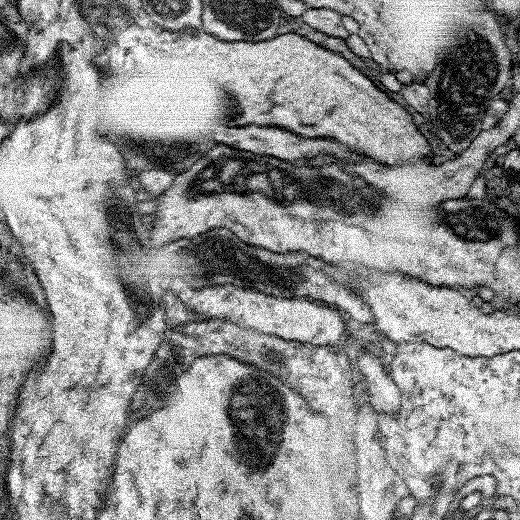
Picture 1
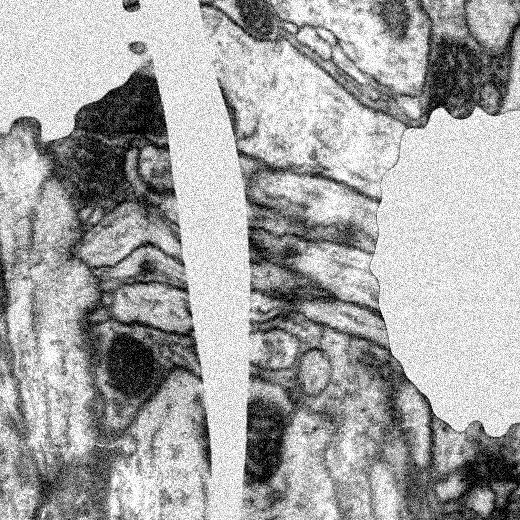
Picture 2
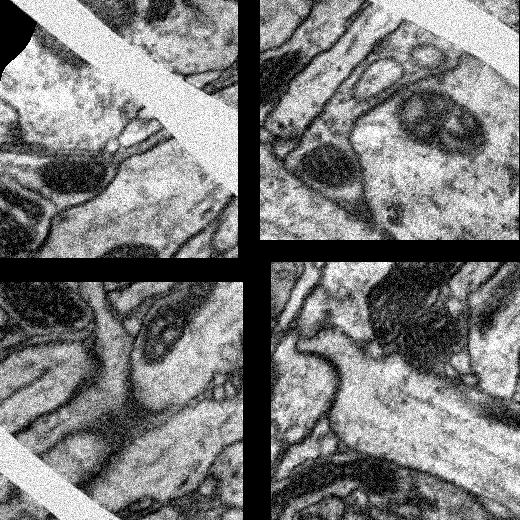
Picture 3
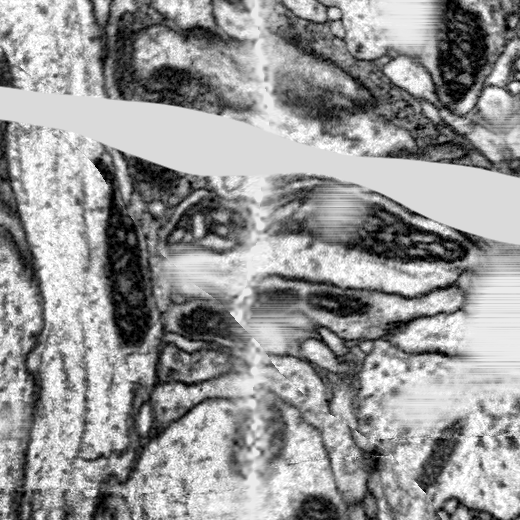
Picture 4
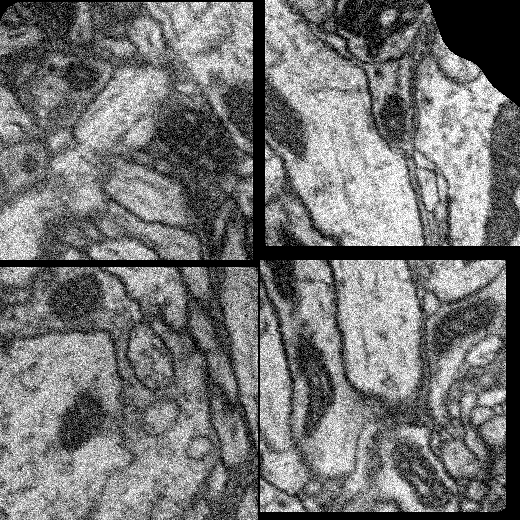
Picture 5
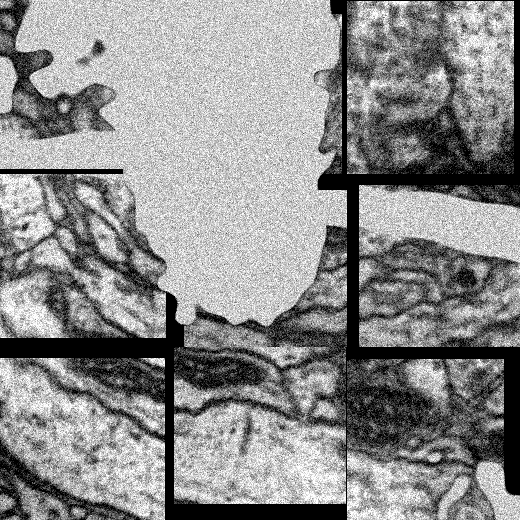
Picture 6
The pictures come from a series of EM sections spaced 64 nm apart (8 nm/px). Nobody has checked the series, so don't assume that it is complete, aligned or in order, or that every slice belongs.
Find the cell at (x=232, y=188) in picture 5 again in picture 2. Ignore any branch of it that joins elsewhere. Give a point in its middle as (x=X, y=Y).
(x=161, y=171)

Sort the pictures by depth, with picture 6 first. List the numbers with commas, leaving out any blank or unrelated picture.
6, 5, 2, 3, 1, 4

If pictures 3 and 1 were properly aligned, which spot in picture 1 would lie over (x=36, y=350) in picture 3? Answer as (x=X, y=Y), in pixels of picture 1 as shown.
(x=416, y=123)

